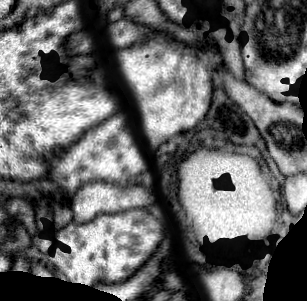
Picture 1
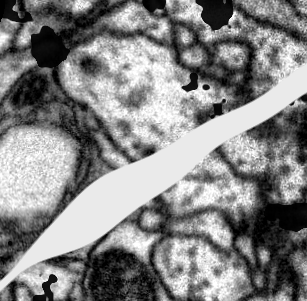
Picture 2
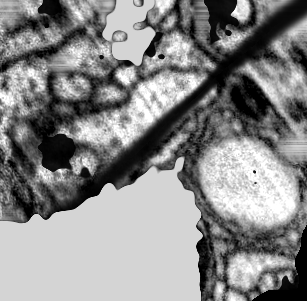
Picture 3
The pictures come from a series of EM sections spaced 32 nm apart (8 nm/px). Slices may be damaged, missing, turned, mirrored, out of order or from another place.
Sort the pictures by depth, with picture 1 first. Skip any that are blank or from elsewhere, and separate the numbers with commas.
1, 2, 3

